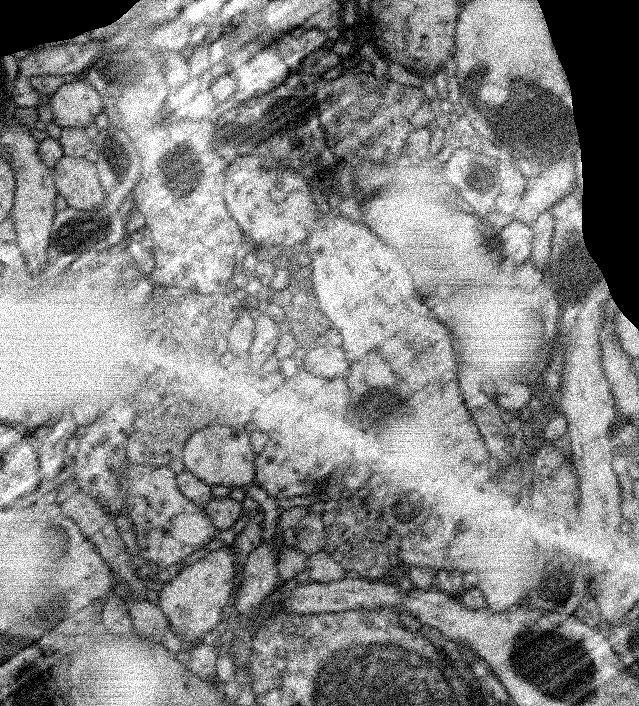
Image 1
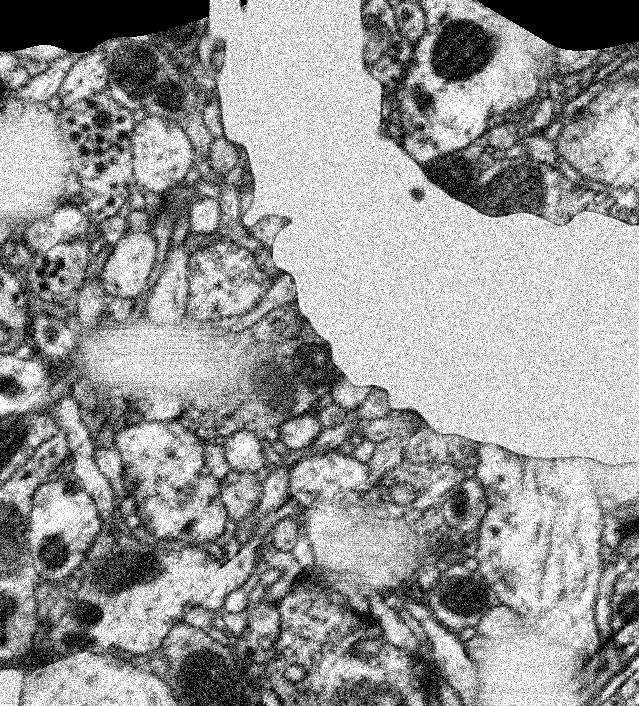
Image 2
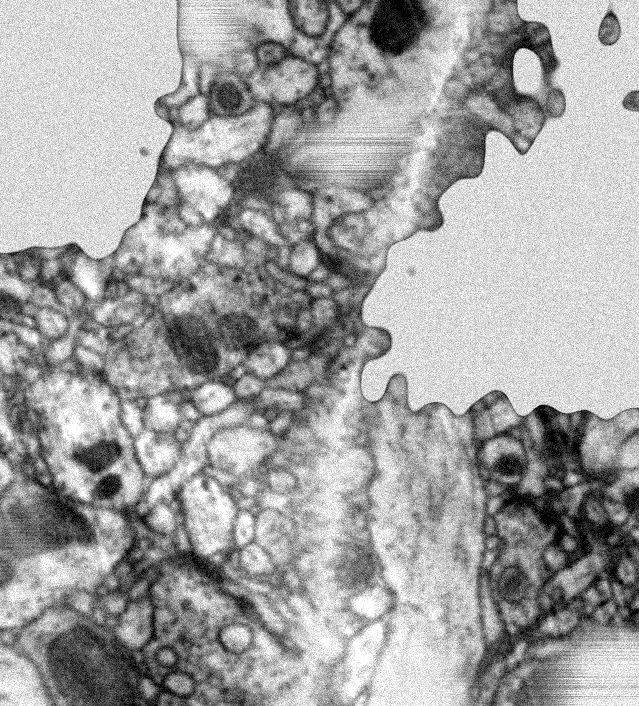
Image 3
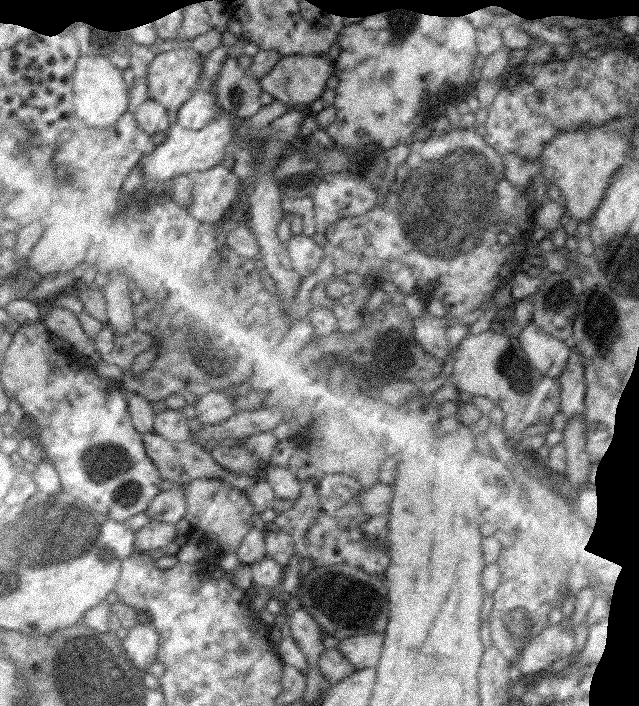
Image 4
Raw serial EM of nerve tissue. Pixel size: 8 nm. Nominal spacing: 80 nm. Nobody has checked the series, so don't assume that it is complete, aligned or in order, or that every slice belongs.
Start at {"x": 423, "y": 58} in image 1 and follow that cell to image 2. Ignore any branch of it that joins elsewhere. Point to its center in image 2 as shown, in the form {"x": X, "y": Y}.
{"x": 616, "y": 140}

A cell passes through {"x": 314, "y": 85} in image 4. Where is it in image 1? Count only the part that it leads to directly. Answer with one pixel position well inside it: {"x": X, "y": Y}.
{"x": 181, "y": 191}

